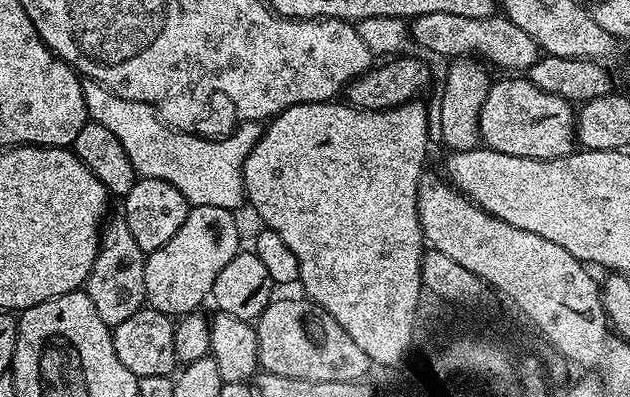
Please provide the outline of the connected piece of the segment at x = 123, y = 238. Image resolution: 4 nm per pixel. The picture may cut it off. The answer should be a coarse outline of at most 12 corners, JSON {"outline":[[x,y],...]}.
{"outline":[[105,223],[84,289],[113,328],[143,309],[147,251]]}

